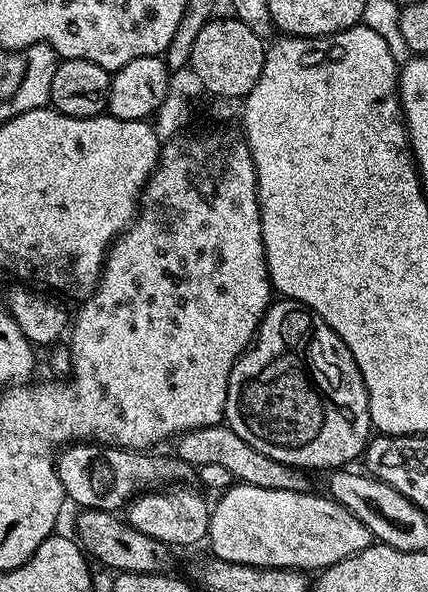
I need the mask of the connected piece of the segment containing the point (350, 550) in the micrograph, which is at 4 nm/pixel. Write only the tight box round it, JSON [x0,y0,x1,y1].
[207,482,373,573]

